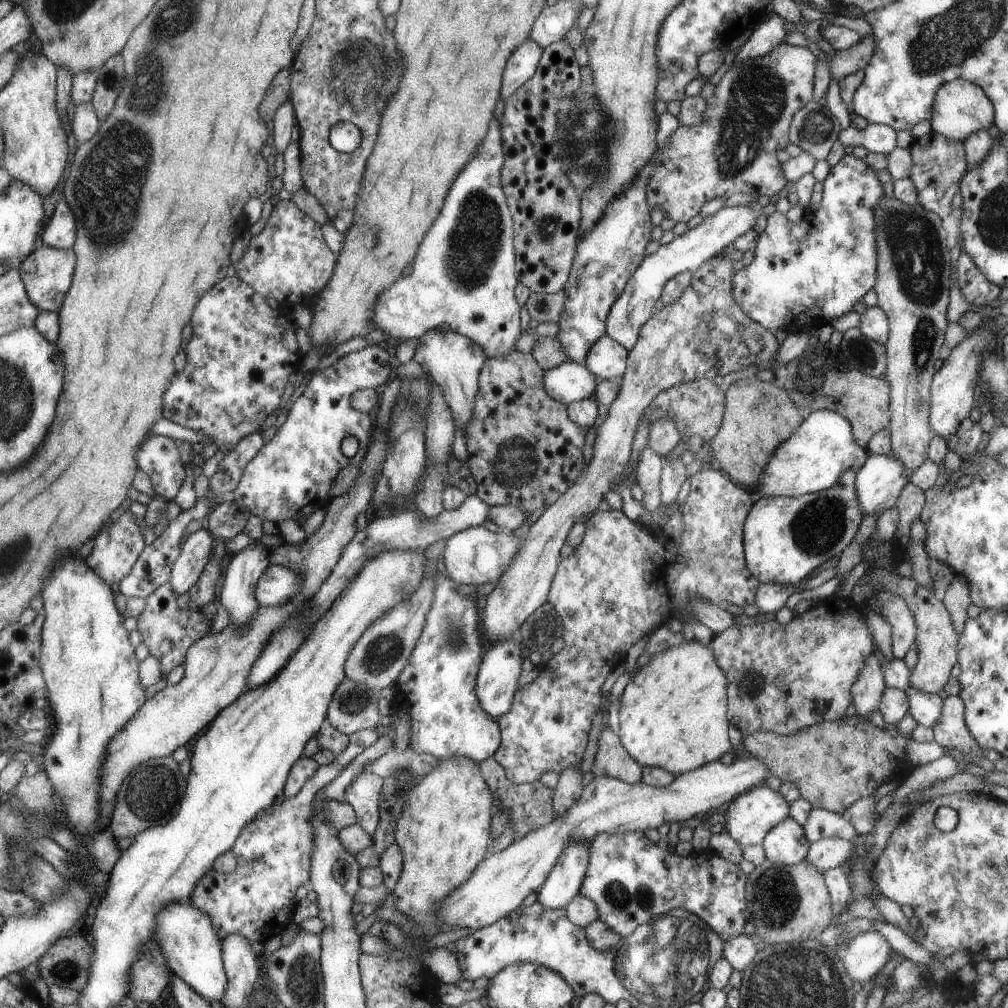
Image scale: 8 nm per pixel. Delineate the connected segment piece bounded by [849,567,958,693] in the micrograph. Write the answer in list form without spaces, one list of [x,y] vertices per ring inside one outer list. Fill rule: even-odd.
[[[880,567],[865,572],[854,584],[849,598],[856,600],[856,602],[864,602],[865,596],[876,591],[877,587],[899,595],[906,601],[907,608],[910,609],[914,617],[917,634],[913,646],[916,648],[917,658],[915,666],[910,670],[909,685],[926,693],[936,693],[947,682],[949,670],[955,664],[955,654],[958,654],[957,633],[950,620],[950,613],[947,612],[942,601],[928,588],[919,586],[913,579],[899,577]]]

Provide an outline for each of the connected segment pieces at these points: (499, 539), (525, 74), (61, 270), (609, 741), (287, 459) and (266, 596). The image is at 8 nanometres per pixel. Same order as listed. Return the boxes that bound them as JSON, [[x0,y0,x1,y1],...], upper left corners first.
[[441,525,519,584],[500,38,542,100],[20,245,78,311],[590,725,642,785],[232,345,391,524],[254,565,303,606]]

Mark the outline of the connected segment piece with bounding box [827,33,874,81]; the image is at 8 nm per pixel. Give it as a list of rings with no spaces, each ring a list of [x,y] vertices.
[[[866,34],[857,43],[841,51],[835,51],[830,59],[828,71],[834,80],[841,80],[846,74],[861,70],[869,62],[874,49],[872,34]]]

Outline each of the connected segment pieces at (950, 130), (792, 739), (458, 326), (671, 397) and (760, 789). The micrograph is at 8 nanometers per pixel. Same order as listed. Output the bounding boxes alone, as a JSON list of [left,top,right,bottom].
[[929,79,994,142],[741,713,917,815],[370,119,521,360],[638,375,724,443],[722,784,790,846]]

